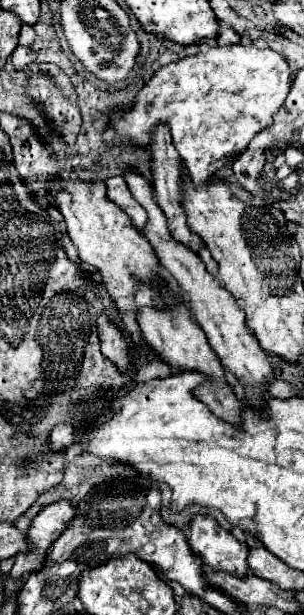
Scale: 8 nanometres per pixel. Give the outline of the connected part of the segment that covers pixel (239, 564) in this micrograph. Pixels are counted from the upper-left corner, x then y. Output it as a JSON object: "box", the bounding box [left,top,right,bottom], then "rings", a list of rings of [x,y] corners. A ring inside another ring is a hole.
{"box":[188,515,248,577],"rings":[[[196,515],[192,519],[188,543],[208,569],[224,571],[234,577],[248,575],[248,547],[240,543],[230,531],[222,529],[212,517]]]}

